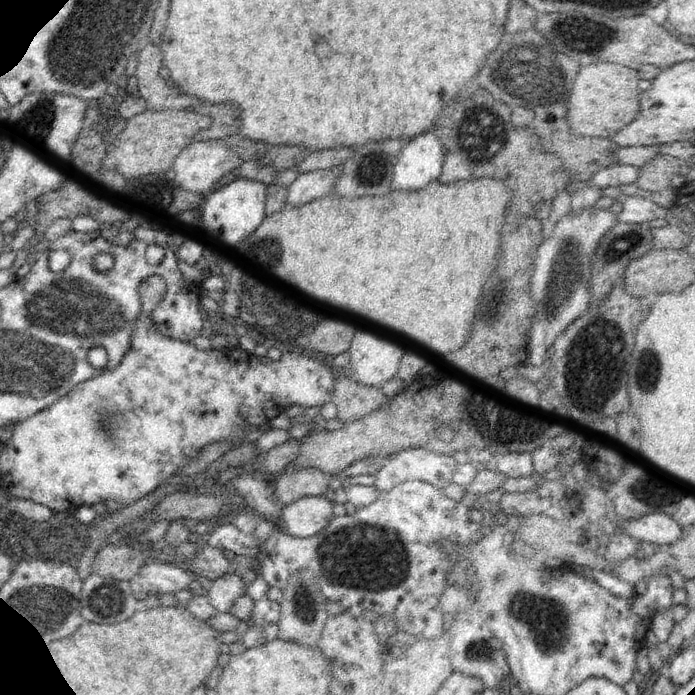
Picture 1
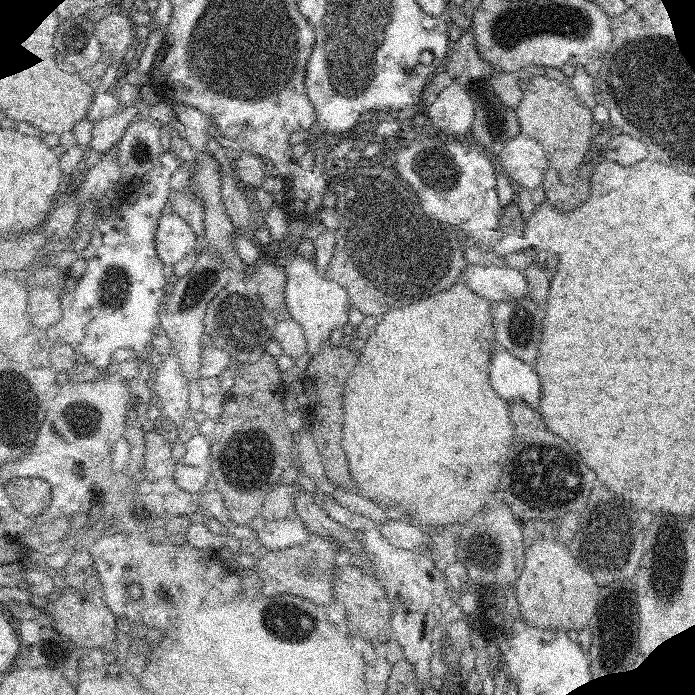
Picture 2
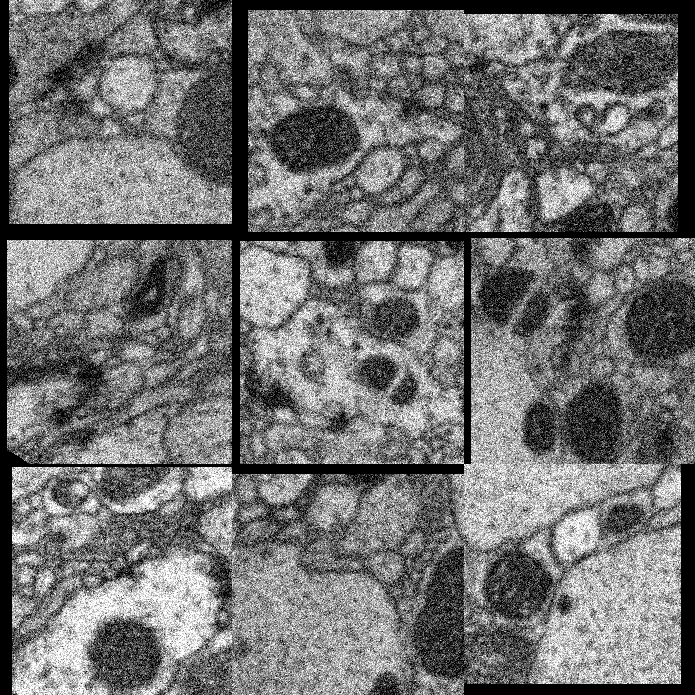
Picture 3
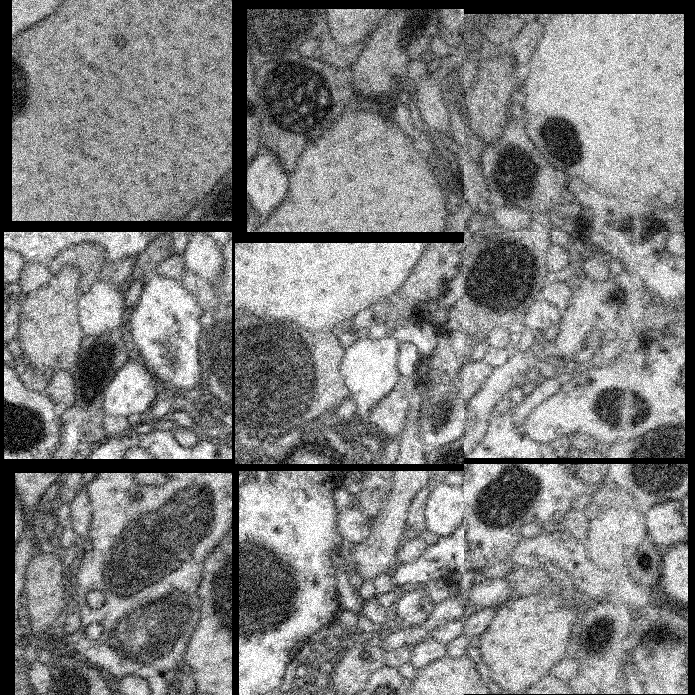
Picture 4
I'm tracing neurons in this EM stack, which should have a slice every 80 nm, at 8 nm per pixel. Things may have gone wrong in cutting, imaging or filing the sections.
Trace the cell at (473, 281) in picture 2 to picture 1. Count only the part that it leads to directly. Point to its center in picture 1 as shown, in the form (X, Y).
(306, 187)

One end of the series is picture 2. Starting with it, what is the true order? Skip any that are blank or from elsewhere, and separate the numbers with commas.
2, 4, 3, 1

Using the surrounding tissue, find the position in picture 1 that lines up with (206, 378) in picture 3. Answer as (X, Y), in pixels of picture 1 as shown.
(576, 159)

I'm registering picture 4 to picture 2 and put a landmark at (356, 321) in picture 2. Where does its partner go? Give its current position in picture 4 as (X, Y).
(343, 339)

